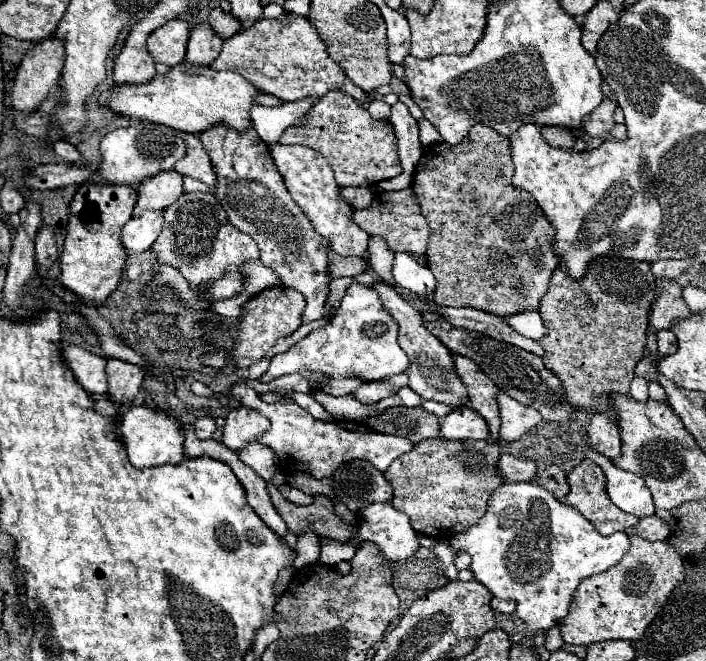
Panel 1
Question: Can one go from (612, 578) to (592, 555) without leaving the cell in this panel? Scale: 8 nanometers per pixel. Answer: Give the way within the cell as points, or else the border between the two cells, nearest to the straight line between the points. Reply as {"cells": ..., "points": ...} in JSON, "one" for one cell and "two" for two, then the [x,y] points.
{"cells":"two","points":[[574,595],[582,580],[596,574],[601,574],[608,570],[608,568],[612,568],[612,566],[620,563],[624,554],[630,549],[630,538]]}

